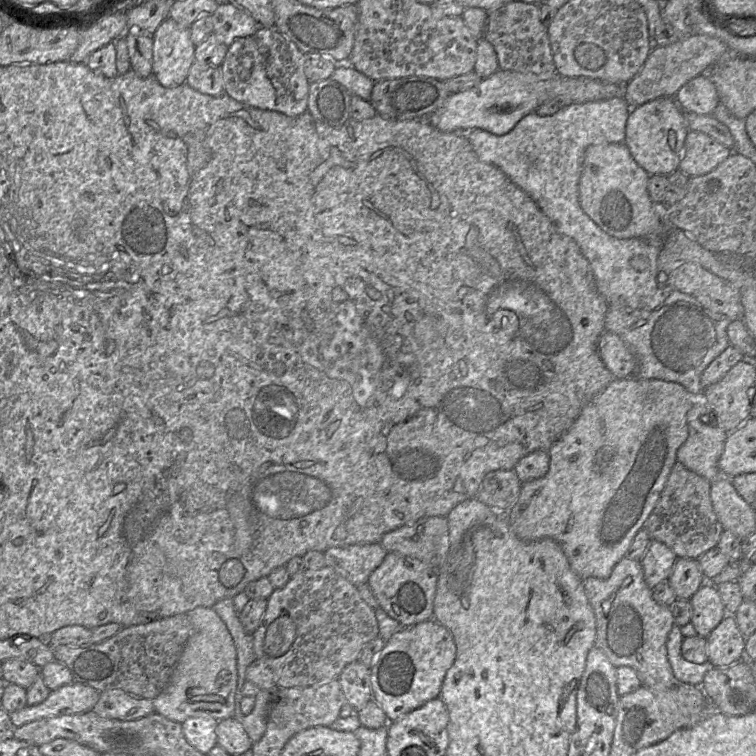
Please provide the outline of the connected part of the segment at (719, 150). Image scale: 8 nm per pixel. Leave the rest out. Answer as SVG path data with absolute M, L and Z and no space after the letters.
M689 130L679 170L690 178L707 174L726 160L732 152L713 137Z

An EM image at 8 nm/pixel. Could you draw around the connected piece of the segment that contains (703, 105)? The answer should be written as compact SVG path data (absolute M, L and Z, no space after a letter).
M710 70L687 81L674 99L685 113L712 115L719 104L719 97Z

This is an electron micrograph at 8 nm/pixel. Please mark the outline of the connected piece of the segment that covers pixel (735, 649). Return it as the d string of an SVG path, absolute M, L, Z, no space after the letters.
M725 617L707 641L708 661L714 667L728 667L745 659L745 640L733 617Z

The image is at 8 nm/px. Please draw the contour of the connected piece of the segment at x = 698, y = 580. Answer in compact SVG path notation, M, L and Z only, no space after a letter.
M677 558L668 578L678 599L689 600L706 582L697 559Z

